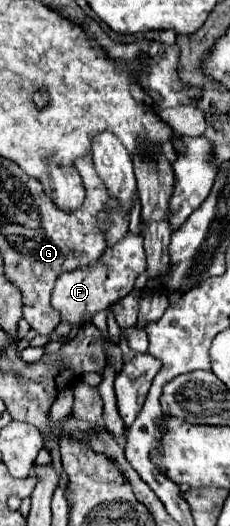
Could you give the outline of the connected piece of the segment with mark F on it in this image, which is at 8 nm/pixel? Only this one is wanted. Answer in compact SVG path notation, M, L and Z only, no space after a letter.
M144 219L140 221L140 229L136 233L126 233L120 243L106 249L96 263L84 269L74 269L58 277L54 293L52 293L52 305L58 309L60 317L70 323L80 323L80 319L88 315L96 315L98 311L110 307L114 301L126 297L136 277L146 269L146 255L144 255Z

